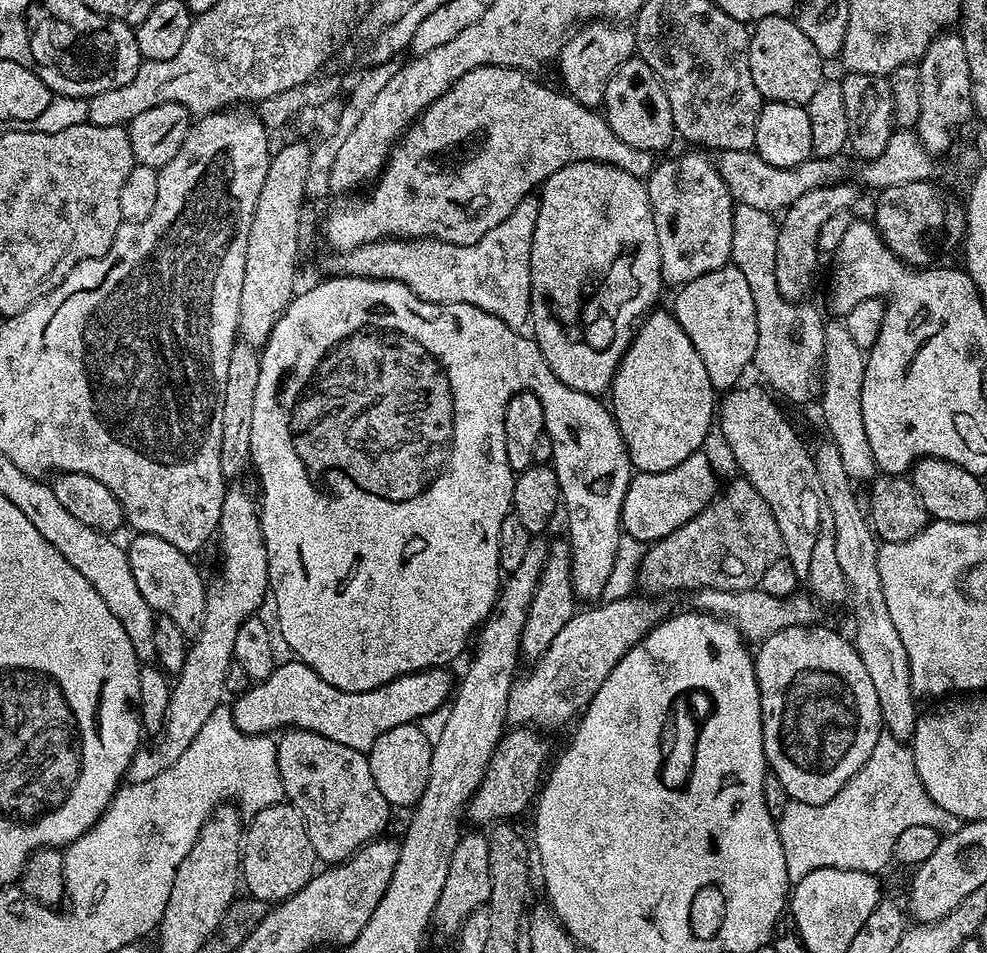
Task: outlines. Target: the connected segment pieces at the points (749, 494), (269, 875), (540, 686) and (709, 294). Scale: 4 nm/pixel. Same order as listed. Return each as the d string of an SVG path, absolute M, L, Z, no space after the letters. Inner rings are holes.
M735 479L728 485L725 483L696 517L690 518L685 525L678 526L660 540L647 545L641 560L638 579L639 587L645 593L689 592L692 594L701 588L709 588L715 592L750 590L762 582L762 574L766 574L767 567L784 556L782 534L770 506L748 480Z
M281 802L258 810L247 821L240 846L239 879L249 897L271 906L298 894L317 871L318 861L302 814L292 804Z
M631 594L618 601L603 601L585 610L577 611L576 615L558 630L554 642L539 660L531 665L528 673L513 680L508 698L508 724L512 726L531 726L537 730L544 728L560 728L563 724L571 725L588 707L588 703L598 694L602 682L618 666L618 662L636 645L649 630L665 619L664 604L660 598L648 594Z
M733 264L707 272L681 285L674 298L672 313L702 358L713 389L731 391L742 370L753 363L758 342L757 310L746 276Z

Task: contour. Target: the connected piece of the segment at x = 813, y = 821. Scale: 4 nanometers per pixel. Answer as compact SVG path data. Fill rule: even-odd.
M884 730L881 731L878 742L874 742L874 751L870 758L866 758L858 774L854 774L854 778L850 778L850 782L846 782L846 786L842 786L842 790L834 794L834 798L830 798L830 802L807 804L789 800L786 810L777 819L776 829L782 838L782 854L786 854L786 874L789 881L795 882L806 878L806 874L823 868L849 868L873 874L883 873L888 860L890 864L893 859L894 842L908 827L930 826L941 834L947 834L957 832L961 823L958 817L942 810L942 806L938 806L938 802L934 802L934 798L926 794L914 766L911 747Z

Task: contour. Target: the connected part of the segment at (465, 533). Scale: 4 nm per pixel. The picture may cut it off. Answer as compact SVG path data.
M337 275L324 279L328 280L314 285L313 288L306 289L304 293L301 291L299 294L293 295L292 301L288 304L288 309L276 319L276 325L270 330L268 340L259 349L258 386L254 390L254 414L250 417L250 464L251 467L256 467L256 476L260 479L261 496L258 496L258 511L260 513L260 529L266 548L266 558L268 559L268 591L270 600L276 603L276 620L280 623L280 636L288 643L288 648L292 651L289 653L306 666L310 666L310 670L314 670L318 674L318 678L330 682L330 686L338 686L338 690L346 690L347 692L365 692L366 690L374 690L378 686L386 686L390 682L394 682L394 678L399 676L421 672L423 668L451 665L451 660L467 646L468 639L470 639L470 644L477 629L491 617L496 606L497 595L502 587L502 573L498 562L498 533L502 531L502 522L512 512L512 485L514 483L514 473L506 458L504 419L510 398L519 392L534 393L538 402L544 400L543 408L564 408L564 428L572 428L572 444L568 444L568 452L572 452L572 460L576 460L576 492L572 492L572 496L576 496L576 582L573 586L577 601L599 601L606 589L610 572L614 569L615 555L618 552L618 544L622 535L623 499L626 498L627 487L630 486L634 475L632 460L628 456L624 439L618 430L616 419L613 418L609 405L605 401L603 404L603 399L600 396L591 396L582 390L574 390L570 386L566 386L566 382L562 382L562 378L558 378L558 374L554 374L554 370L550 370L542 350L537 346L531 335L506 326L506 322L502 322L502 318L494 318L494 314L486 314L486 310L482 310L478 306L426 302L422 298L418 298L418 294L414 294L409 288L402 286L402 282L394 282L393 280L371 280L365 276Z

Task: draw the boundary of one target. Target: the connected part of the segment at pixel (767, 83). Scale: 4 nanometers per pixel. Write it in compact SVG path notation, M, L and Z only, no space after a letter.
M767 16L755 21L748 37L748 61L750 78L754 78L760 97L768 102L807 105L826 78L826 64L818 50L814 50L814 42L802 34L795 19L786 16Z

